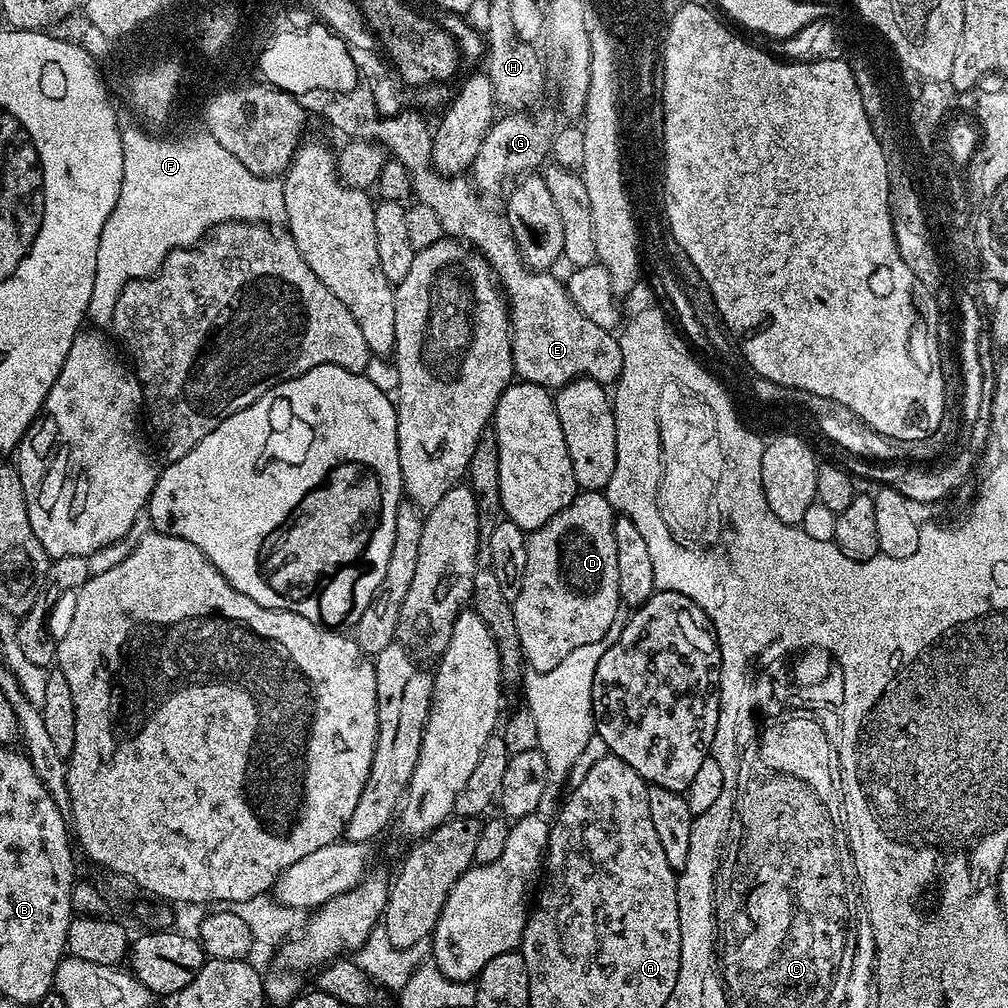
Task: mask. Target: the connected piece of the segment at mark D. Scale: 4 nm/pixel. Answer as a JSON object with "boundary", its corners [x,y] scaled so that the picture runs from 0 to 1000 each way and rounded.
{"boundary":[[[575,486],[561,504],[554,506],[554,510],[524,532],[522,569],[514,593],[508,596],[508,604],[514,621],[516,645],[527,666],[550,665],[565,645],[596,638],[600,634],[598,631],[608,626],[611,606],[617,603],[613,585],[613,548],[609,542],[611,514],[612,509],[598,487]]]}

